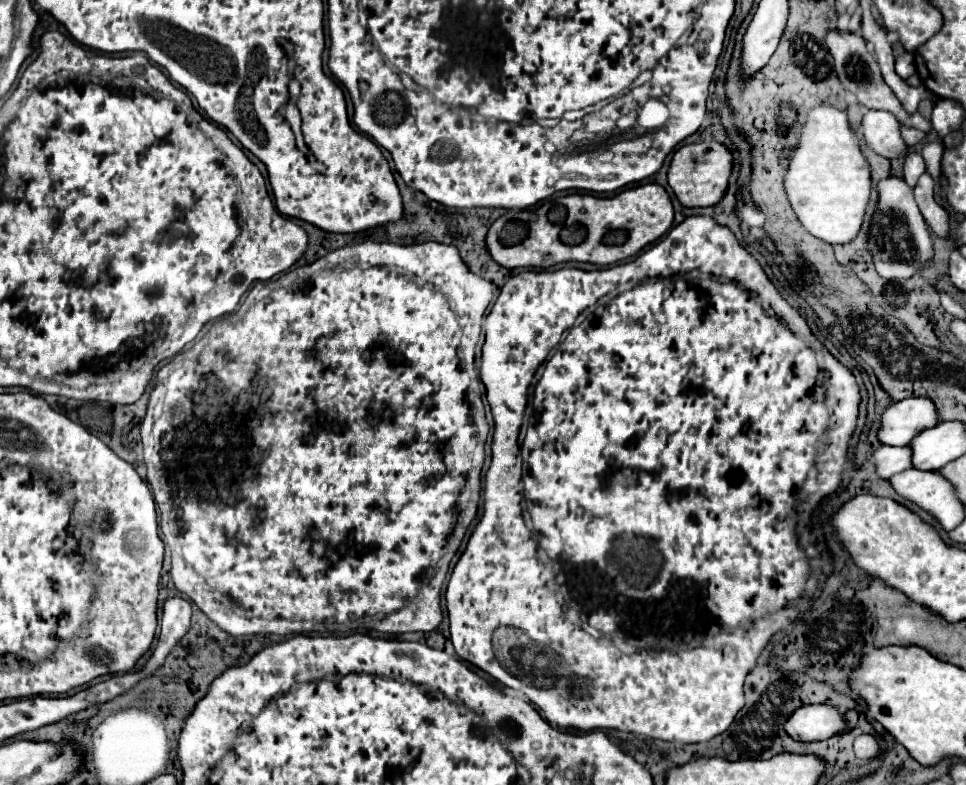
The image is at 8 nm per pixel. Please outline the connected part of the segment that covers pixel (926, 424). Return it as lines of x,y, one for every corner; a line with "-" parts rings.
906,398
890,404
878,426
878,440
886,446
908,446
910,440
924,428
932,428
938,422
936,406
928,398

